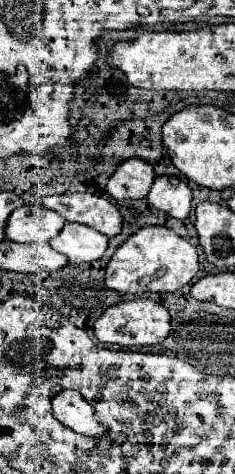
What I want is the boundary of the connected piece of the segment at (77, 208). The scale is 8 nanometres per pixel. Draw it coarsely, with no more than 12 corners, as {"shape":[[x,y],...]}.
{"shape":[[93,193],[51,195],[43,205],[107,237],[119,235],[123,217]]}

